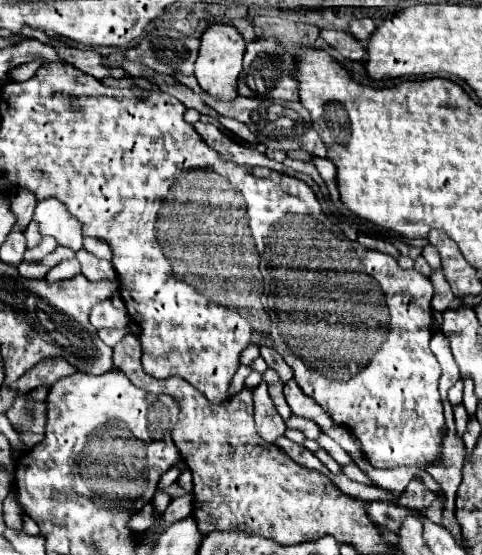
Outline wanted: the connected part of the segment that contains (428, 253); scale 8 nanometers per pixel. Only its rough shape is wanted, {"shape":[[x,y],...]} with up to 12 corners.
{"shape":[[427,244],[423,248],[423,258],[433,270],[441,266],[439,252]]}

